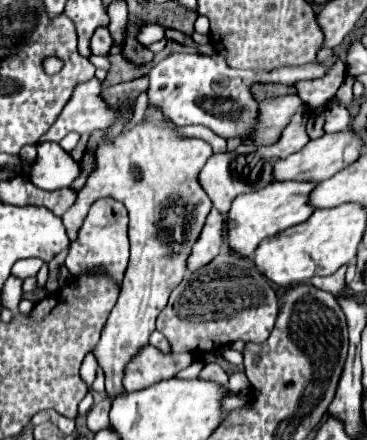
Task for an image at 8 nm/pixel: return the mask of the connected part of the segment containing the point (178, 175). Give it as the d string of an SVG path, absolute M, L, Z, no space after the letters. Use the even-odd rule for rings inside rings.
M139 124L135 126L131 132L127 132L125 136L115 138L115 142L103 142L97 150L97 170L93 170L87 178L87 184L79 190L79 196L73 204L73 208L69 208L69 212L65 212L63 224L67 226L69 238L75 238L75 228L83 222L81 218L87 214L87 210L91 208L91 204L101 198L101 196L113 196L115 200L121 200L125 204L125 208L129 210L129 240L131 240L131 260L121 284L121 294L119 300L115 304L115 308L109 314L109 320L101 332L101 340L95 346L95 356L99 366L105 372L105 388L107 392L115 398L119 394L123 394L123 386L121 386L121 378L123 378L123 368L125 364L135 356L135 352L149 342L149 334L155 330L155 318L159 316L159 312L167 306L167 298L171 294L171 290L183 280L187 268L185 268L185 260L187 254L190 254L193 242L199 236L199 230L202 230L206 218L212 209L209 196L203 192L203 188L197 182L197 170L205 164L205 160L211 156L211 146L203 140L191 140L191 138L177 138L173 132L169 130L159 130L153 128L149 124ZM177 200L184 200L185 208L190 212L192 217L188 220L184 229L184 240L181 244L176 244L175 240L169 235L165 236L165 228L162 226L161 214L166 206L177 204Z

